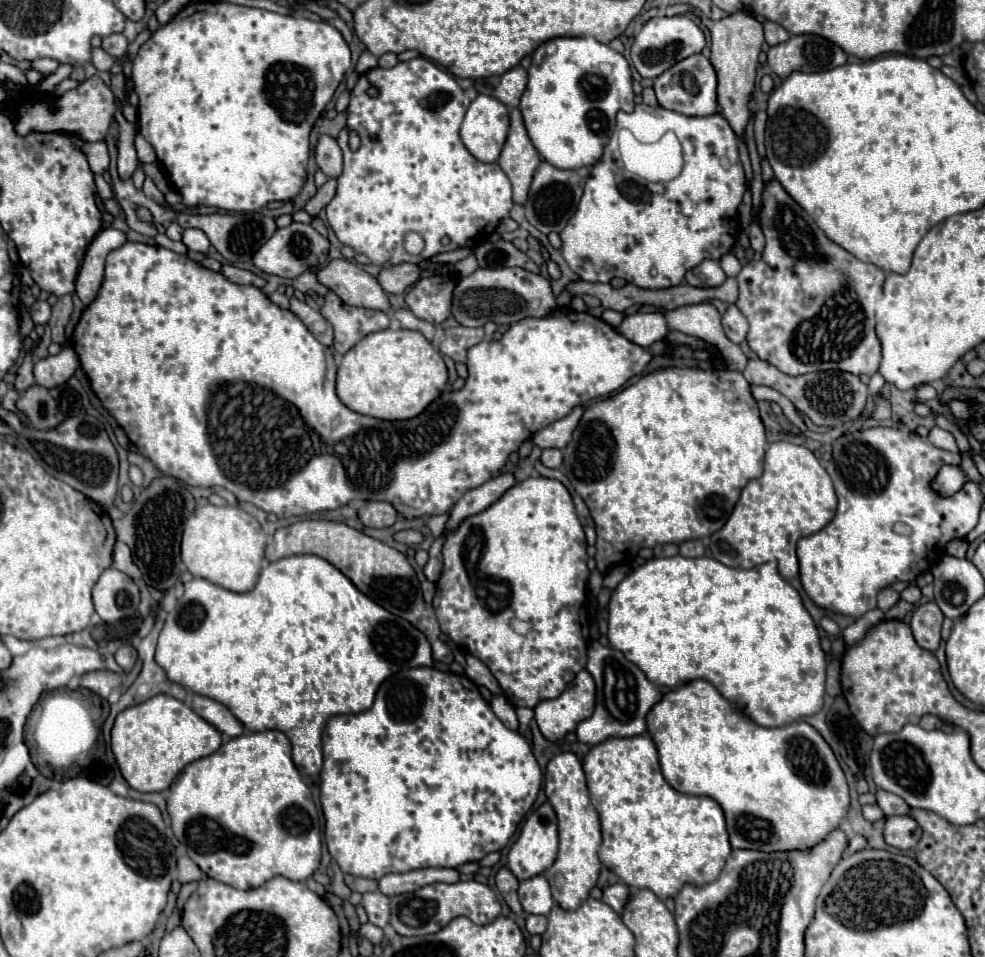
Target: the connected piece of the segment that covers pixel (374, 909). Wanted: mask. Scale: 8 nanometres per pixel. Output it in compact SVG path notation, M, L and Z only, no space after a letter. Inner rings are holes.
M381 891L363 893L363 907L369 915L369 923L377 927L385 927L389 923L389 897Z

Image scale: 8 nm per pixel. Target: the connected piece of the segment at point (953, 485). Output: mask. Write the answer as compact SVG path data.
M943 465L941 471L937 473L933 487L941 493L941 495L953 495L955 491L961 489L961 485L965 483L965 473L959 467L953 465Z

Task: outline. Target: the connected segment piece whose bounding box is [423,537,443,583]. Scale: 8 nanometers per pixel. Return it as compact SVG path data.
M441 537L433 541L433 545L431 545L431 549L429 549L429 561L427 561L427 565L423 567L427 579L433 581L433 583L435 583L437 577L441 575L441 543L443 543Z

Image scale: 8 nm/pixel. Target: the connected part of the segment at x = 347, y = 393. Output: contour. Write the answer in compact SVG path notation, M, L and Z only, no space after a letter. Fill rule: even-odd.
M383 329L369 333L343 355L337 371L337 395L355 413L383 421L405 421L421 415L441 395L447 379L443 355L419 331Z

